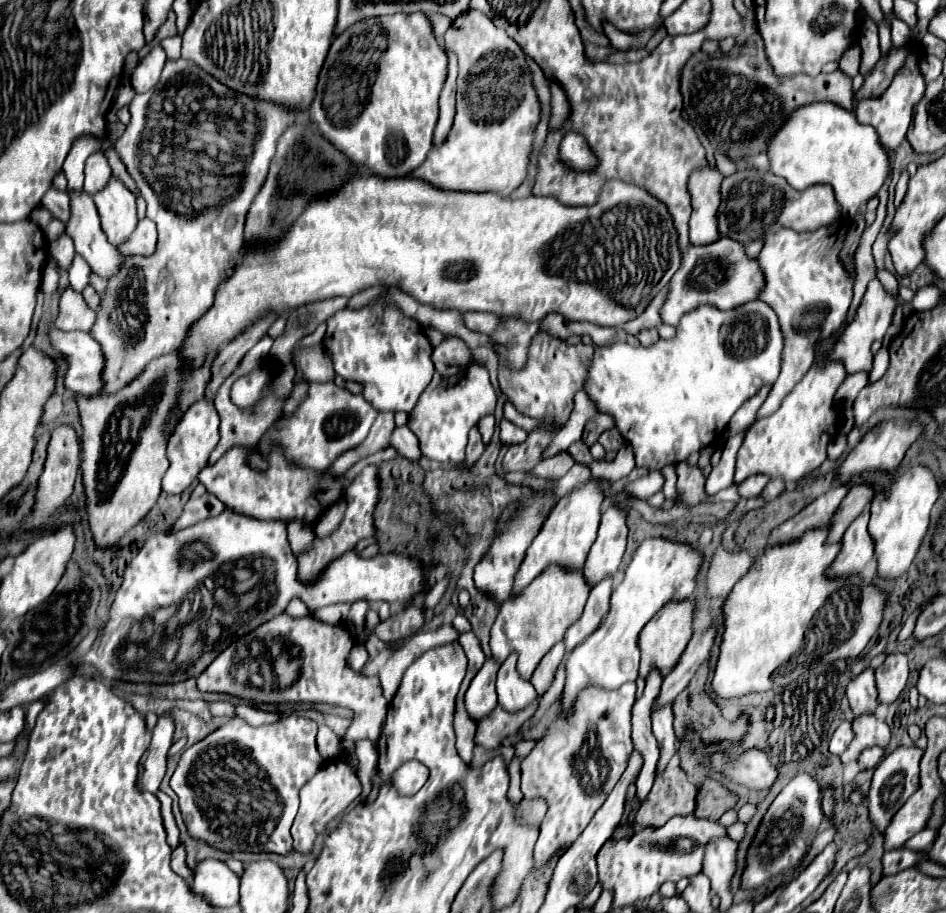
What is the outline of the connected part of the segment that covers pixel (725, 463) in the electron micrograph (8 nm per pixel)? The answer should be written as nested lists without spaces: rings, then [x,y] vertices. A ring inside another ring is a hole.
[[[736,434],[730,436],[724,450],[722,450],[722,458],[718,462],[718,466],[712,468],[712,472],[706,478],[706,494],[716,494],[724,488],[730,488],[734,484],[734,466],[736,466],[736,452],[742,444],[744,434]]]

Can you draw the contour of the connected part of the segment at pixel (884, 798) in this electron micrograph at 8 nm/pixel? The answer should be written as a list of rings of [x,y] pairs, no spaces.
[[[898,746],[876,768],[876,772],[872,776],[872,786],[868,792],[868,800],[870,800],[868,808],[870,808],[870,820],[872,820],[874,828],[878,828],[880,832],[884,832],[884,828],[888,826],[888,820],[892,820],[892,816],[912,796],[912,792],[916,792],[922,754],[924,754],[924,750],[920,750],[918,746]]]

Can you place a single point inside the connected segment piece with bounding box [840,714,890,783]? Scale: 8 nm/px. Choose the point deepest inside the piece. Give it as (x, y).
(869, 731)

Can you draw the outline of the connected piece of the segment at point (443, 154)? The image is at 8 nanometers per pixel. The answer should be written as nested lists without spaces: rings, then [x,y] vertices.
[[[476,10],[460,14],[444,34],[446,50],[458,56],[458,92],[456,92],[456,118],[454,126],[442,146],[434,146],[426,162],[410,176],[424,178],[430,184],[444,190],[466,190],[466,192],[498,192],[510,196],[528,176],[528,164],[532,154],[532,142],[536,126],[540,122],[540,100],[532,80],[532,58],[526,56],[522,46],[512,40],[504,30],[496,28],[488,16]]]

